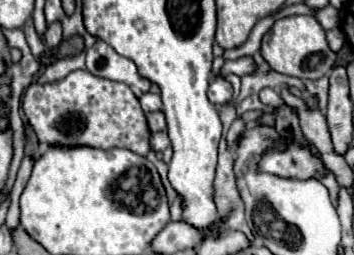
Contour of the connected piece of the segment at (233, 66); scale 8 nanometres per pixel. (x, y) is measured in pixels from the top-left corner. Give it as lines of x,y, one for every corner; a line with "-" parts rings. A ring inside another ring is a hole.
249,56
245,58
239,58
239,60
227,60
219,72
219,76
227,76
227,74
237,74
237,76
243,76
243,74
249,74
253,72
253,60

